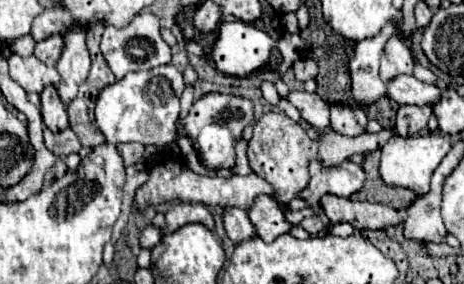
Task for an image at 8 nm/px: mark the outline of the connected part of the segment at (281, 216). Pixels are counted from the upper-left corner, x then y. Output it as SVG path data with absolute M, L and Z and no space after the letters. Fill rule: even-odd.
M257 195L251 209L249 209L249 219L253 221L257 229L257 237L263 241L273 241L283 233L289 233L293 227L281 205L271 197L271 195Z

